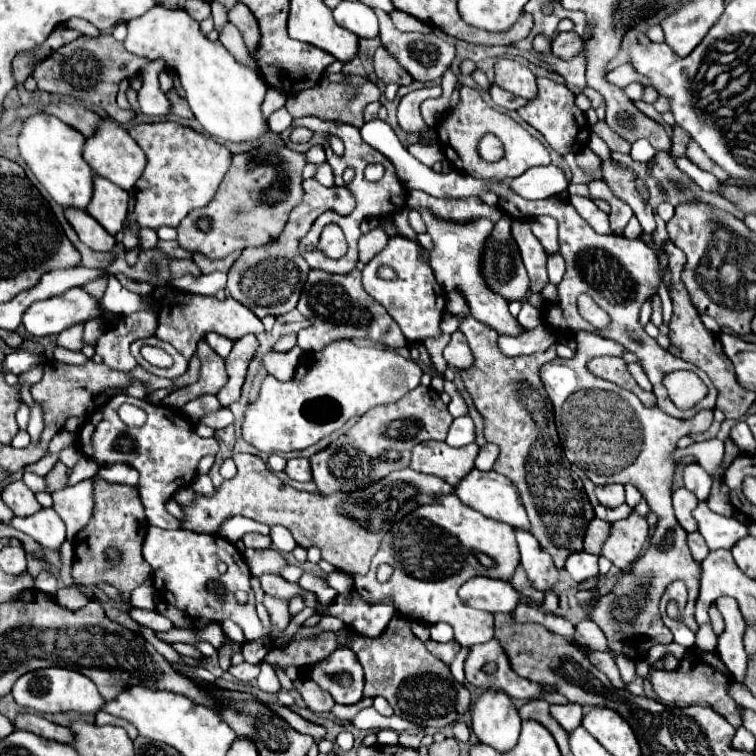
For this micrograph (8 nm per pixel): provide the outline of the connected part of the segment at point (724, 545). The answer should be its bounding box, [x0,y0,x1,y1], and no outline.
[693,501,749,551]

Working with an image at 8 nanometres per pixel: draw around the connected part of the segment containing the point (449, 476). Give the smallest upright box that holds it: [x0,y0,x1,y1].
[411,441,479,485]

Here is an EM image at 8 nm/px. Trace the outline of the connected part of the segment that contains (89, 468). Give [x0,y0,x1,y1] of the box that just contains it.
[67,457,99,486]

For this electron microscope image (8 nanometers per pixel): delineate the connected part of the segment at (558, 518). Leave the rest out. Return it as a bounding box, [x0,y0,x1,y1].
[459,317,595,571]

